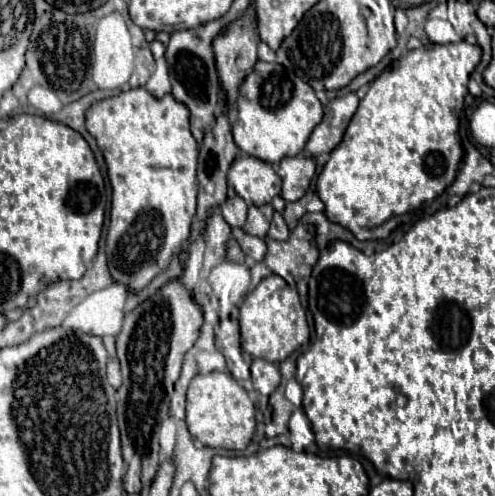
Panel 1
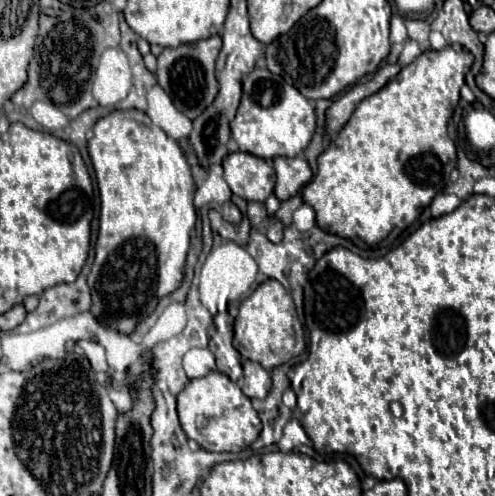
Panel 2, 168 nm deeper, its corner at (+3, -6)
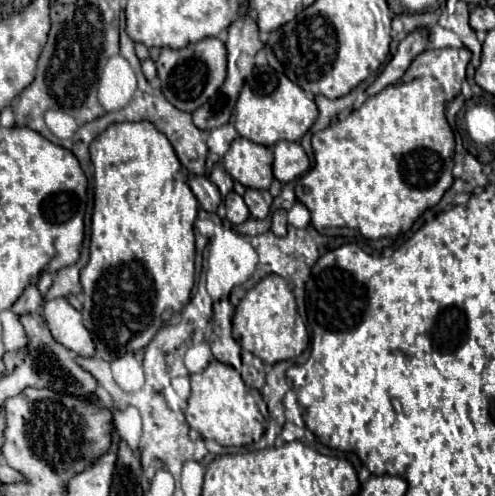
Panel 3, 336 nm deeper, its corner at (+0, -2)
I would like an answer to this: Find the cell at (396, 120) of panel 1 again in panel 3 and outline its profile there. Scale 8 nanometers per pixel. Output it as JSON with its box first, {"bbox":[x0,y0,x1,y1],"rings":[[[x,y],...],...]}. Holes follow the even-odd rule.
{"bbox":[296,48,472,240],"rings":[[[442,48],[418,54],[400,79],[400,84],[384,88],[344,120],[312,136],[316,164],[298,180],[296,198],[310,210],[312,226],[318,232],[322,228],[346,226],[358,230],[364,238],[370,240],[396,236],[402,230],[408,230],[424,210],[440,202],[444,192],[454,182],[450,172],[454,134],[446,120],[446,104],[460,94],[460,84],[467,78],[470,56],[472,54],[468,52],[468,48]]]}

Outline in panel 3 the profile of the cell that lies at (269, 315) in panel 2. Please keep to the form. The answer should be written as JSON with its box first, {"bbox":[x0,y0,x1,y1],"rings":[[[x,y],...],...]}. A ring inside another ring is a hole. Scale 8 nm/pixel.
{"bbox":[234,276,309,364],"rings":[[[282,276],[262,278],[240,300],[234,314],[234,340],[248,352],[256,354],[264,364],[276,364],[302,354],[309,343],[307,327],[296,310],[294,294]]]}

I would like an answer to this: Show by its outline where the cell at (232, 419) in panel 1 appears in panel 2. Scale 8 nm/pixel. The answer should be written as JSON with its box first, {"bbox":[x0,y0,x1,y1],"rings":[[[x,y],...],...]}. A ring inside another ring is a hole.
{"bbox":[177,370,261,452],"rings":[[[217,370],[203,378],[189,380],[177,396],[177,412],[187,438],[211,452],[241,452],[255,442],[261,432],[261,420],[251,400],[241,392],[237,382]]]}

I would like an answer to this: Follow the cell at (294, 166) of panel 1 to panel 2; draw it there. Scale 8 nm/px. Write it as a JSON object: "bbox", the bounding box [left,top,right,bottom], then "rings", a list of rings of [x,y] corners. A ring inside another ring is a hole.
{"bbox":[273,156,311,200],"rings":[[[277,156],[273,160],[275,168],[275,196],[279,200],[287,200],[295,196],[309,180],[311,180],[311,168],[307,160],[303,158],[287,158],[287,156]]]}

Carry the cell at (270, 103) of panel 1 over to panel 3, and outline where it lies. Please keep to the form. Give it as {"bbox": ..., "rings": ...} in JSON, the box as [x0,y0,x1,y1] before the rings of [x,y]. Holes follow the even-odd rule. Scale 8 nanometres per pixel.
{"bbox":[234,66,318,148],"rings":[[[260,66],[252,72],[252,76],[246,80],[240,92],[234,126],[242,138],[272,148],[280,140],[288,142],[302,140],[302,136],[310,130],[316,118],[318,118],[318,108],[314,100],[310,100],[298,84],[290,82],[282,72],[276,72],[270,66]]]}

